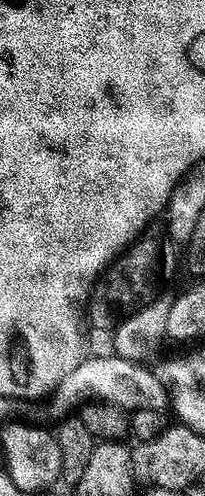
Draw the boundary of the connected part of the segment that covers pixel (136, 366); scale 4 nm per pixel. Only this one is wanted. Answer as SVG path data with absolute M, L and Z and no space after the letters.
M109 355L109 357L85 356L84 361L78 363L78 367L74 367L74 371L70 371L70 375L66 375L60 388L55 390L55 397L57 403L64 409L70 408L74 401L80 403L85 399L102 401L125 411L145 409L158 414L163 414L164 408L167 410L170 405L166 387L162 387L158 375L154 375L147 364L128 361L125 357L115 355Z

